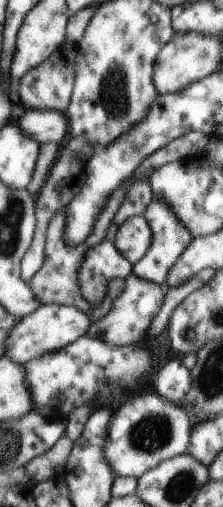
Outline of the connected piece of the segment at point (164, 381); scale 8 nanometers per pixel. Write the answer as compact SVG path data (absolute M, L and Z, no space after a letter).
M171 360L157 372L153 386L155 393L181 406L192 388L189 370L179 360Z

